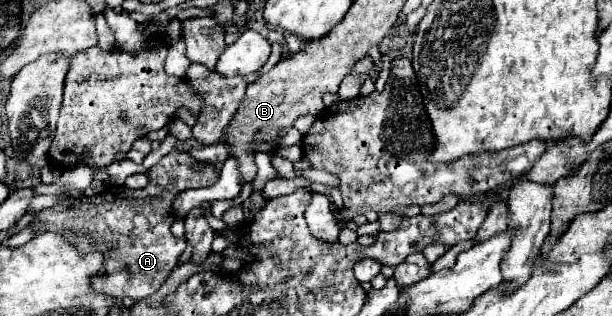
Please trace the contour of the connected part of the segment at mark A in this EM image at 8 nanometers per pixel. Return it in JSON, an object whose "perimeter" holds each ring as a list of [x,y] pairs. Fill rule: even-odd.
{"perimeter":[[[175,148],[149,170],[149,184],[143,190],[109,184],[95,196],[61,196],[55,206],[37,212],[29,226],[35,230],[35,234],[59,232],[61,236],[65,234],[67,238],[73,238],[81,254],[91,250],[89,242],[95,238],[99,242],[97,248],[105,250],[105,260],[101,270],[91,276],[91,288],[119,300],[125,296],[143,300],[161,288],[165,278],[179,264],[179,256],[187,246],[183,238],[175,238],[169,230],[175,222],[175,196],[189,188],[211,186],[219,180],[219,172],[213,164],[205,164],[201,172],[195,170],[193,164],[195,160],[187,152]],[[117,246],[121,246],[119,252]]]}

